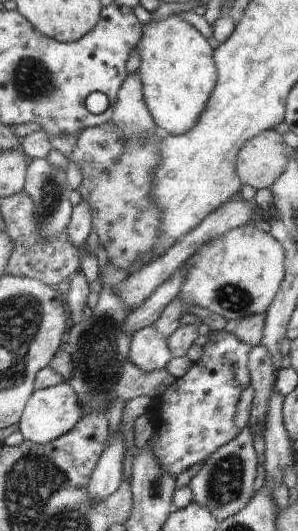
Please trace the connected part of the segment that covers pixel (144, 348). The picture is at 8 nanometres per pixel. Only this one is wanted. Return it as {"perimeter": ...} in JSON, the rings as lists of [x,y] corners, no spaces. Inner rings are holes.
{"perimeter":[[[155,325],[134,334],[129,362],[152,372],[167,369],[173,358],[176,357],[171,351],[170,338],[165,337]]]}

